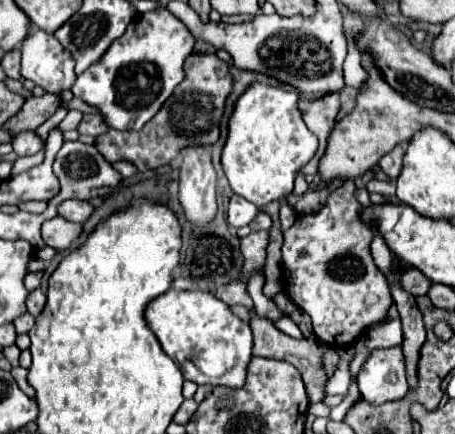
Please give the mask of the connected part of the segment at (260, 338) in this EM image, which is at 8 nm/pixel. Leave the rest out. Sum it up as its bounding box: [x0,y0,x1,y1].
[250,309,328,403]

